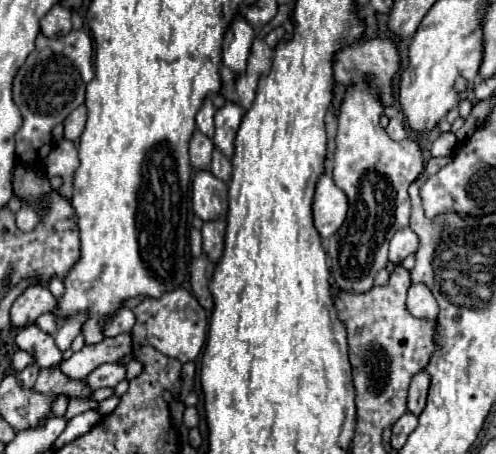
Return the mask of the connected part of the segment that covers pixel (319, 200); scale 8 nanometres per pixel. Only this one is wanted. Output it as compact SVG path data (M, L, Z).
M323 174L315 188L315 202L313 202L313 218L315 228L319 230L321 238L333 236L345 216L347 216L347 196L343 196L343 190L337 188L333 178L329 174Z

